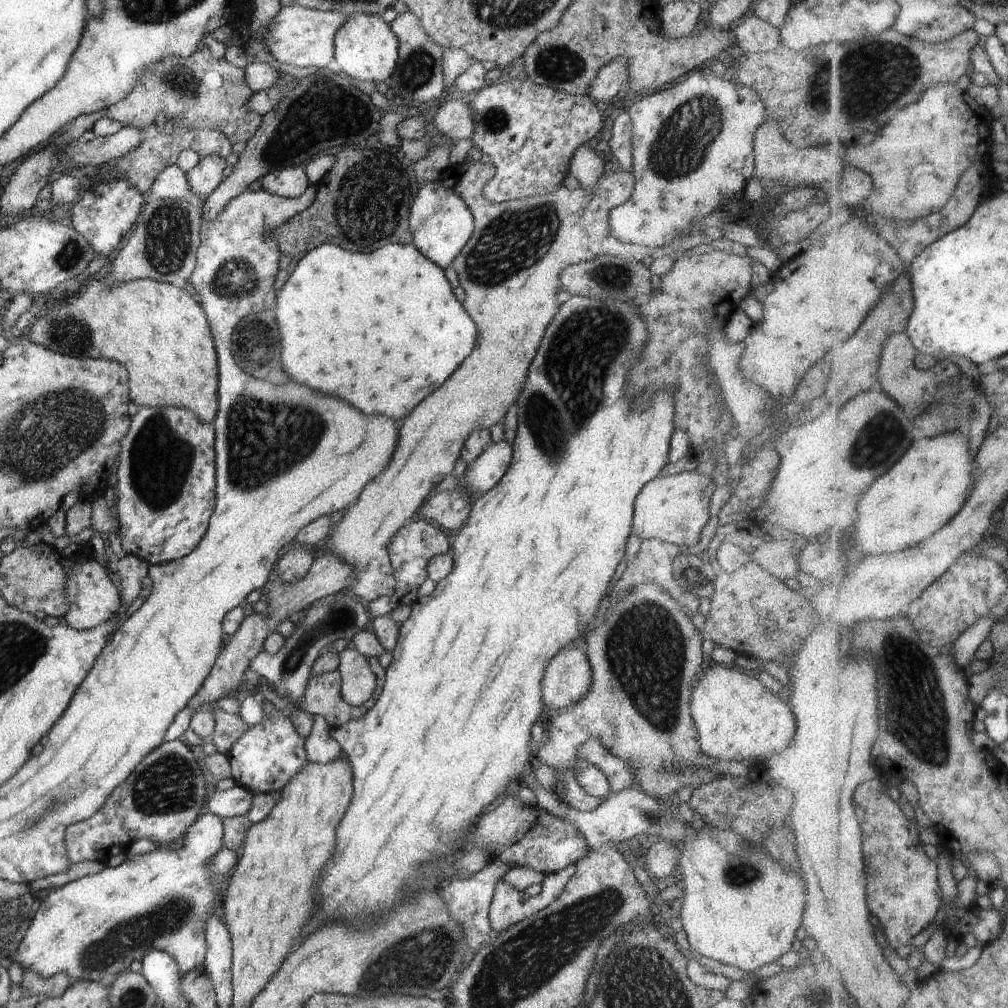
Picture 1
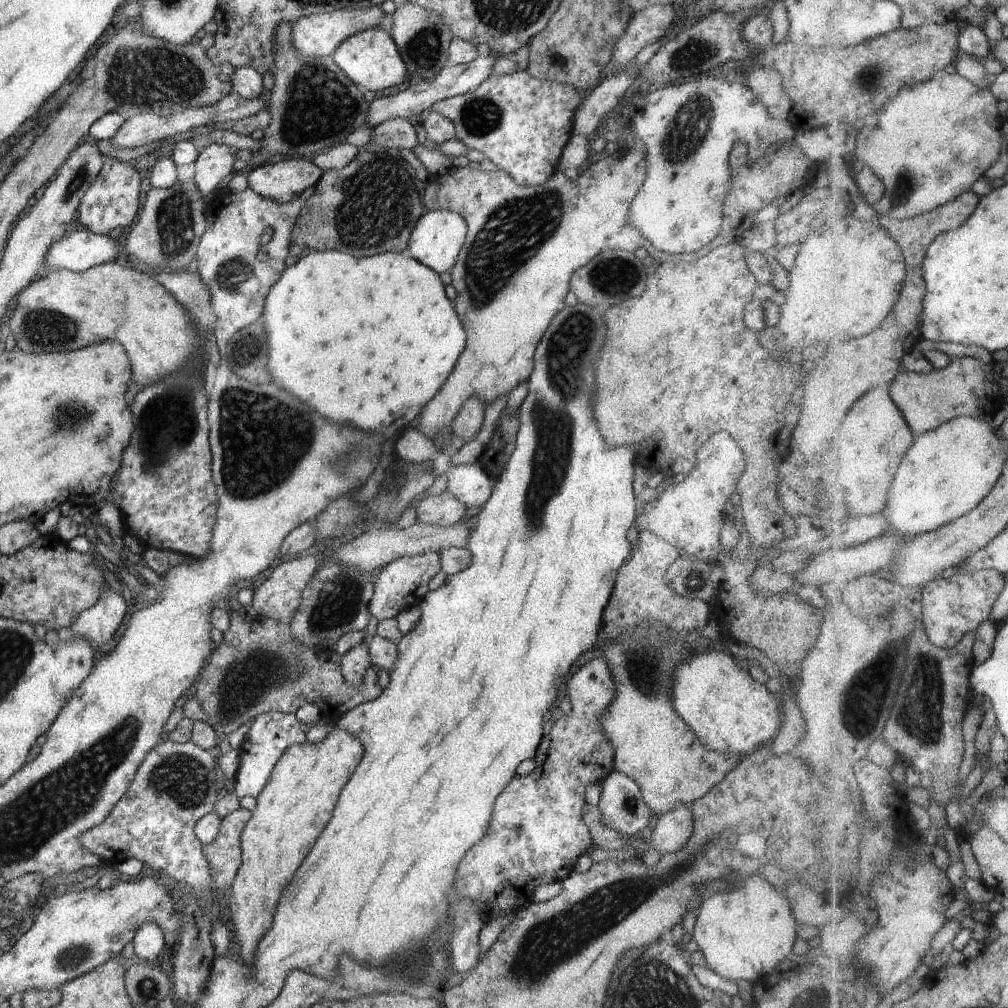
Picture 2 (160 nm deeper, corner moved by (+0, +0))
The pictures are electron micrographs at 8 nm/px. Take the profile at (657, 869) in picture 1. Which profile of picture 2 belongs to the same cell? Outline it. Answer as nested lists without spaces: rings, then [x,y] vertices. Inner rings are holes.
[[[685,806],[662,813],[651,832],[652,848],[660,854],[673,853],[683,847],[693,833],[693,814]]]

